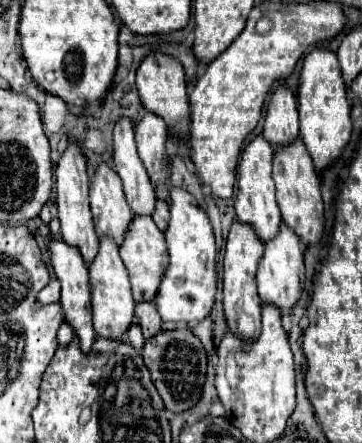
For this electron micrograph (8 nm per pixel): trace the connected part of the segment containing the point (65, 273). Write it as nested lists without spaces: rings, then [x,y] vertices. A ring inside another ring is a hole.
[[[51,236],[47,240],[47,254],[55,272],[55,278],[61,282],[61,306],[65,312],[67,322],[73,326],[73,330],[79,336],[81,350],[89,352],[91,344],[95,342],[95,330],[91,322],[91,292],[89,292],[89,276],[87,276],[87,264],[81,256],[81,252],[75,246],[69,246],[65,240]]]

